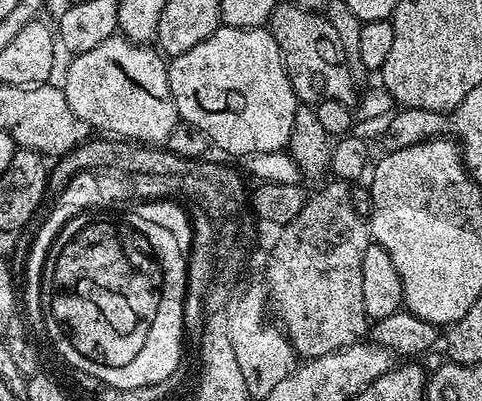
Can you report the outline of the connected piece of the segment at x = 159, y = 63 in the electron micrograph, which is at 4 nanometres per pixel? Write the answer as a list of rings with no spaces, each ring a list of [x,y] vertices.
[[[115,33],[96,45],[96,49],[88,49],[88,53],[80,53],[69,61],[70,68],[66,71],[64,82],[66,100],[68,105],[72,105],[72,113],[76,113],[76,117],[80,117],[87,128],[94,130],[95,127],[98,130],[95,132],[109,133],[143,145],[165,144],[168,133],[172,133],[180,120],[166,72],[167,60],[153,46],[135,43],[133,39]]]

